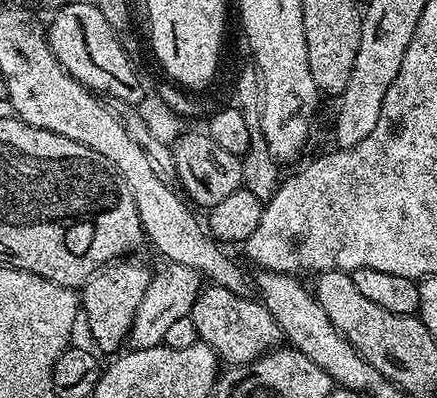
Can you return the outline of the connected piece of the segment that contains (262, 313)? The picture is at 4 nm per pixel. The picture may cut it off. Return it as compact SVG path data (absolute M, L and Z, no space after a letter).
M220 286L205 287L198 295L191 315L194 320L194 328L198 328L198 339L206 343L216 353L221 363L229 367L247 366L248 363L258 361L264 354L271 354L281 345L282 335L279 324L270 314L264 303L250 296L232 293Z

